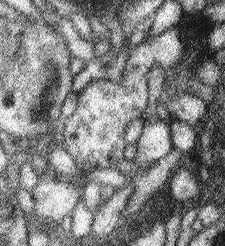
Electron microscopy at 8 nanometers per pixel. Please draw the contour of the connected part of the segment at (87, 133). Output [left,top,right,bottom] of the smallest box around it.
[63,27,184,176]

